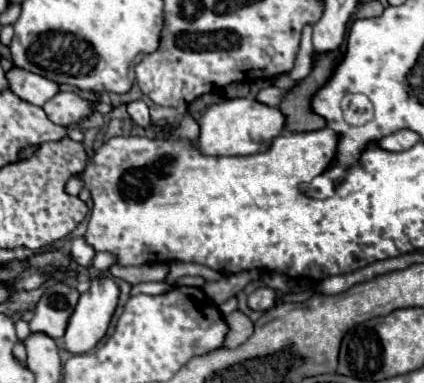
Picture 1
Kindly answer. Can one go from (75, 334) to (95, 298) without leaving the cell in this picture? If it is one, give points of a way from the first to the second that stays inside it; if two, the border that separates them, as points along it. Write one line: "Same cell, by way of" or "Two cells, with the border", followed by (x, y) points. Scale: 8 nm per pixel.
Same cell, by way of (84, 316)

